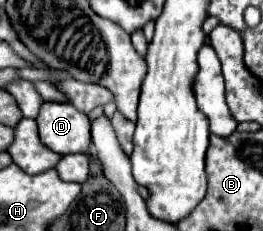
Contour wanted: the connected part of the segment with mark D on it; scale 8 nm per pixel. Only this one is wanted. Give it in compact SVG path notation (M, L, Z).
M44 102L38 114L38 134L52 152L76 154L90 144L90 122L70 102Z

